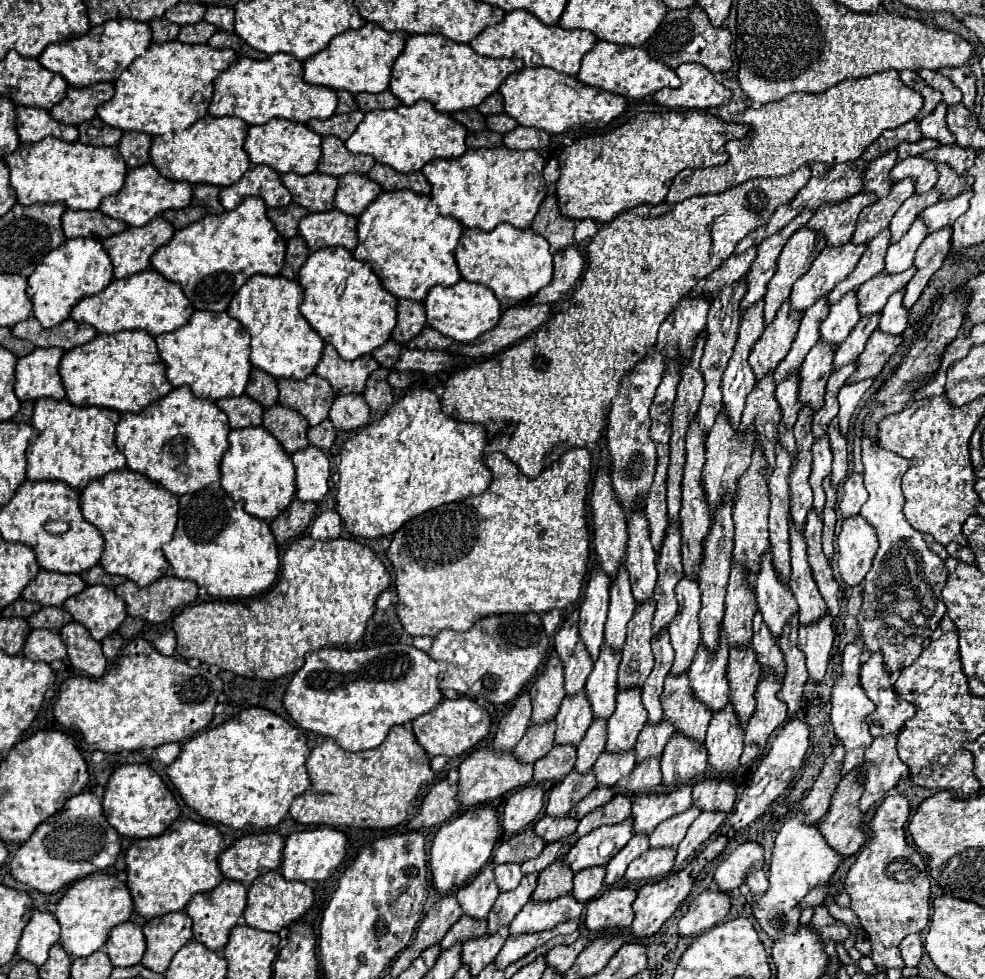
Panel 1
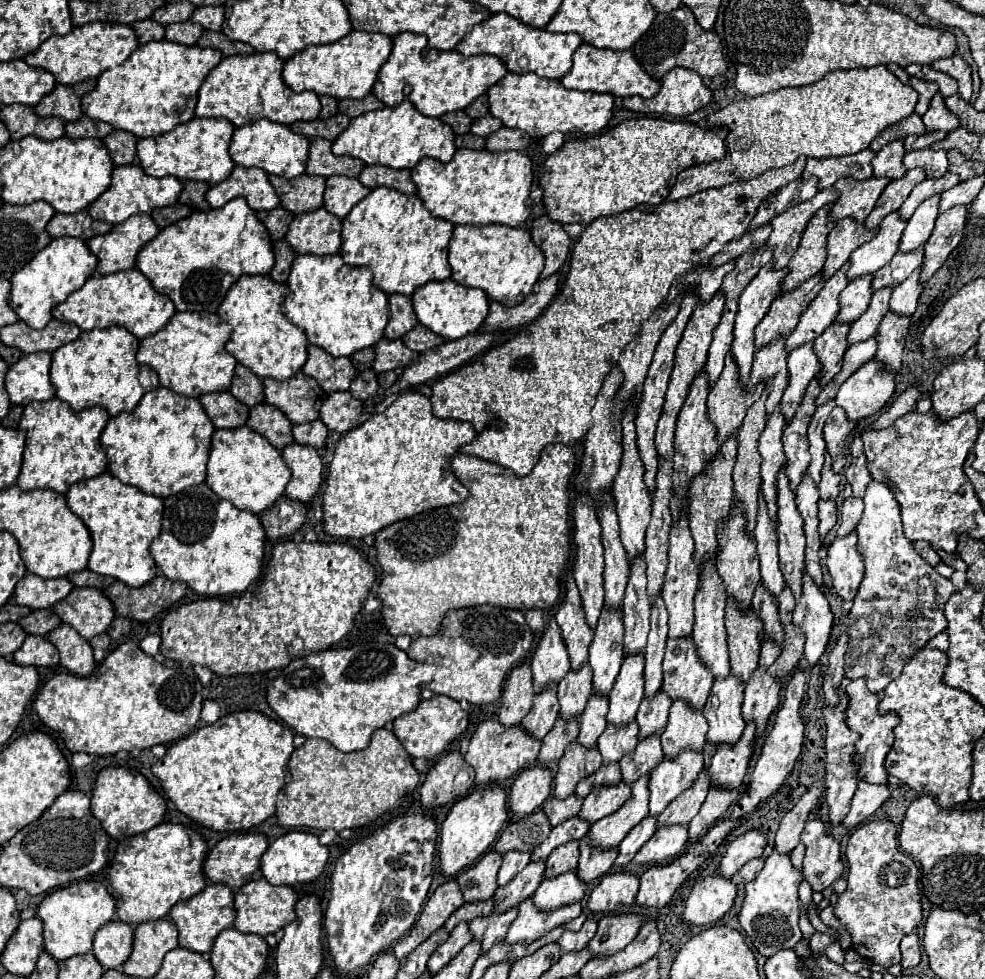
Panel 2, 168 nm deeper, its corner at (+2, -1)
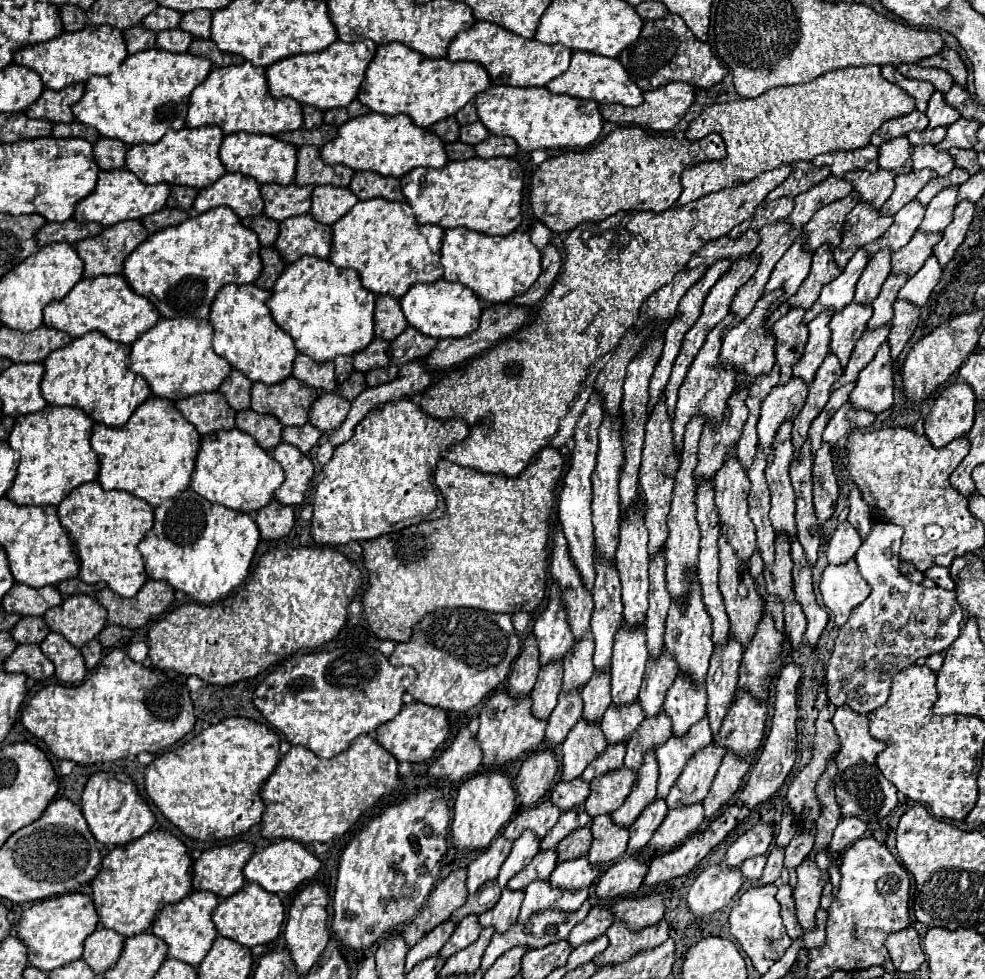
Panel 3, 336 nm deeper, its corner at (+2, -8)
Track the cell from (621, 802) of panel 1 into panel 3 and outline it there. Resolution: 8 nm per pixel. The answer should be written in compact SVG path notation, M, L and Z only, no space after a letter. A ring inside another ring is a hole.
M626 766L596 776L590 782L590 796L584 802L586 812L592 818L600 814L612 814L622 806L622 802L630 794L634 780L636 780L636 772Z

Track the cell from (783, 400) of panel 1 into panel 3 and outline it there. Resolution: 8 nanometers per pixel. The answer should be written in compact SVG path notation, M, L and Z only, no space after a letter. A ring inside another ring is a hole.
M822 314L818 318L814 318L814 322L808 324L810 328L810 338L806 342L806 350L804 350L804 356L802 360L794 366L794 376L800 376L804 382L812 382L814 380L814 374L818 370L818 366L822 364L822 360L826 358L826 354L830 352L830 318L832 314Z

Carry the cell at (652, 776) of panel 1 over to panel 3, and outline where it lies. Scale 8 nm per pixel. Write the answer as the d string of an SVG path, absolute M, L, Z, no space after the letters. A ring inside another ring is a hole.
M664 712L658 714L658 718L646 718L642 722L642 726L638 726L638 734L634 734L634 738L630 738L630 742L628 742L624 766L638 770L638 766L642 764L644 752L648 748L656 748L656 746L664 744L666 738L670 738L670 736L672 736L670 718Z

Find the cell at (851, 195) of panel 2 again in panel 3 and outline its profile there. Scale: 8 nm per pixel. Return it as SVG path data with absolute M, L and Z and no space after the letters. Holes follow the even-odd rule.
M882 168L876 172L850 170L850 174L844 174L844 178L852 182L854 190L860 194L860 200L872 202L874 208L880 208L894 190L894 172Z

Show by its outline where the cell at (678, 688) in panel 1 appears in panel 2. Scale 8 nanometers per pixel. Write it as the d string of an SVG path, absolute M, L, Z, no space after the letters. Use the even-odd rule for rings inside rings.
M674 639L666 645L662 691L674 701L682 699L688 707L702 711L710 695L714 677L696 657L692 639Z

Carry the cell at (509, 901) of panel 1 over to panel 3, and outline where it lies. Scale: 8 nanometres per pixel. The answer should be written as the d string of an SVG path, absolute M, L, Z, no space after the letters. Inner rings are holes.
M540 850L532 858L532 862L526 868L522 868L522 872L518 872L508 882L508 888L510 890L524 890L532 880L546 880L546 878L550 878L550 874L554 872L554 866L556 866L556 858L558 858L556 850Z

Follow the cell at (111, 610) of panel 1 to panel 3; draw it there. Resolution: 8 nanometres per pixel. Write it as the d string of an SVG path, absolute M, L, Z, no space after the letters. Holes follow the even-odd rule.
M72 594L44 614L52 632L62 634L74 648L82 648L106 626L106 610L90 596Z

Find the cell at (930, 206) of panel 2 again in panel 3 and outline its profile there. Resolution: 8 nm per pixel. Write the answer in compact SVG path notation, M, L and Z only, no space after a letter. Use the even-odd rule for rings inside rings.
M950 186L942 190L938 196L934 196L928 204L924 222L920 224L920 230L924 232L942 232L954 218L954 206L956 206L956 192L958 186Z

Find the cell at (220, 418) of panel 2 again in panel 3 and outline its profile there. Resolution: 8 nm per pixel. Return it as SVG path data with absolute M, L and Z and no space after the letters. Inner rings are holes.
M204 392L198 396L188 396L176 400L174 404L202 436L234 428L236 412L230 408L230 404L220 392Z

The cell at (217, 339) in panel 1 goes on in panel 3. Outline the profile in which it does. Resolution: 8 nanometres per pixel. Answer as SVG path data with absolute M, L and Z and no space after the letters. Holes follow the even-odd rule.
M160 318L154 328L146 330L130 346L130 370L136 372L136 374L142 374L146 378L154 396L166 398L166 400L180 400L180 398L186 398L186 396L192 396L192 394L218 390L218 382L222 382L232 368L222 356L214 354L214 350L212 350L212 328L210 328L208 320Z

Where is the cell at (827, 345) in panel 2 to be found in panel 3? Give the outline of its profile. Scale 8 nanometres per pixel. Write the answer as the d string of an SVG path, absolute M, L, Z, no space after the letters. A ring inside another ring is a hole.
M850 302L846 310L840 310L838 314L832 316L830 350L838 356L842 368L848 364L852 348L866 330L870 316L872 316L872 304L858 304L858 302Z

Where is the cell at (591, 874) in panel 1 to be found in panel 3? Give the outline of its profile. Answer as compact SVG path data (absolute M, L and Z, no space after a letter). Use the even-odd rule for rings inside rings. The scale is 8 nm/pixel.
M602 814L592 820L592 846L588 852L590 864L608 864L620 858L626 852L628 844L628 828L614 826L608 814Z

